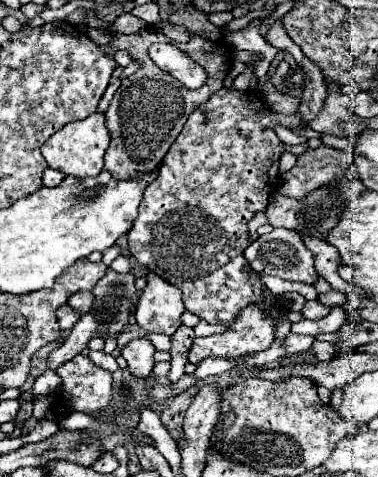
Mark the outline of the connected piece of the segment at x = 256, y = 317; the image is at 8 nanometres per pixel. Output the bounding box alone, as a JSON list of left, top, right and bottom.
[188,306,274,364]

